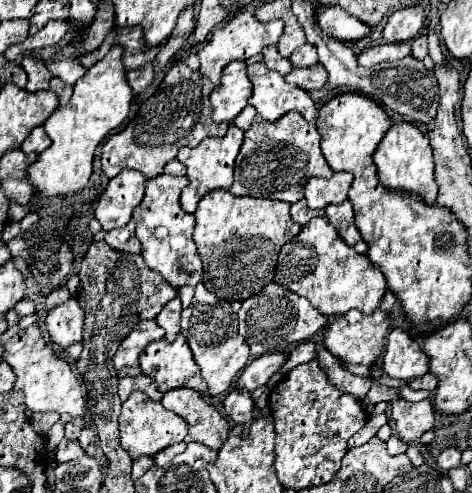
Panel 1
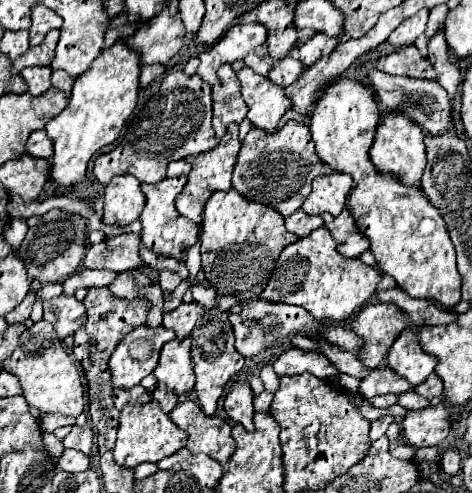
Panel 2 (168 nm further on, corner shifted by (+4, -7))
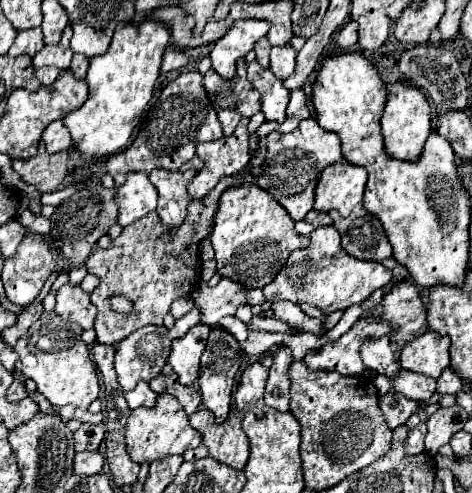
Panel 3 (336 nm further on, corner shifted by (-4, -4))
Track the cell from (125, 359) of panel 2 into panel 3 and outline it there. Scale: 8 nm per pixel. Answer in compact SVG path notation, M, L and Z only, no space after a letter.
M192 307L182 319L176 321L174 329L166 329L164 325L162 327L156 327L156 325L146 325L146 327L140 327L136 329L130 337L126 337L124 341L120 341L116 345L116 359L114 359L114 369L118 373L118 383L122 385L124 391L132 391L136 387L136 383L140 379L144 381L150 381L154 379L156 375L162 373L162 367L166 365L168 361L168 355L170 355L170 345L176 337L184 337L186 331L194 325L200 323L200 309L198 307Z

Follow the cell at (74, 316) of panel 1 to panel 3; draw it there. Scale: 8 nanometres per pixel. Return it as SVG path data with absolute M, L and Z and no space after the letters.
M66 283L58 289L56 293L56 309L54 309L62 319L74 321L82 325L84 329L94 327L94 317L96 317L96 307L90 301L90 295L82 291L80 285Z

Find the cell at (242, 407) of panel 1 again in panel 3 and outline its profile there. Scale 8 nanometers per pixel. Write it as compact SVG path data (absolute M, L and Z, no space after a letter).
M262 363L248 365L240 377L240 385L236 389L236 407L240 411L252 411L254 415L262 417L262 407L264 407L264 387L268 379L268 369Z

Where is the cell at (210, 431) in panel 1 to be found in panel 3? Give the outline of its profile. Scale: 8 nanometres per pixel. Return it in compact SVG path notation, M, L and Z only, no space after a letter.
M198 409L190 415L190 425L202 433L202 443L210 449L212 459L238 471L244 469L250 447L248 437L240 427L240 417L232 415L218 425L212 421L212 413L208 409Z

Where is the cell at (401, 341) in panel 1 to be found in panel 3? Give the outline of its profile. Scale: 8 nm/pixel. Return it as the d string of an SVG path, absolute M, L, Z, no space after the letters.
M424 333L422 337L410 341L400 353L402 369L410 369L414 373L424 373L430 377L440 377L440 373L450 365L448 355L450 341L438 333Z

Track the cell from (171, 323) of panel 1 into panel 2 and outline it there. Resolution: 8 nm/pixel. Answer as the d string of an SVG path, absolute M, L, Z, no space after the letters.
M182 302L176 310L164 312L162 326L174 330L178 340L184 340L190 334L190 330L194 328L194 324L202 318L202 312L204 312L202 306L196 306L194 302L190 302L190 304Z

